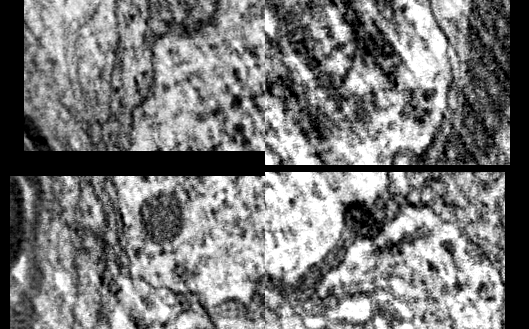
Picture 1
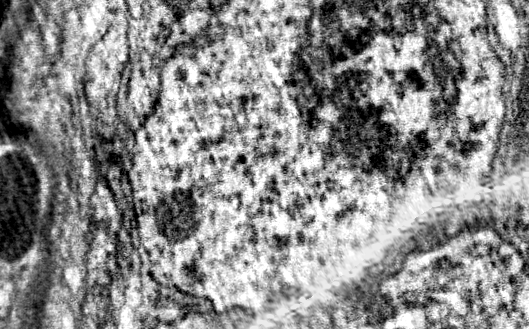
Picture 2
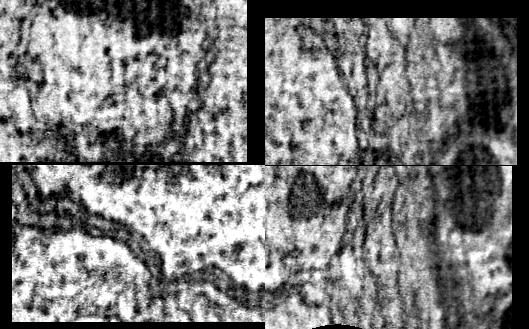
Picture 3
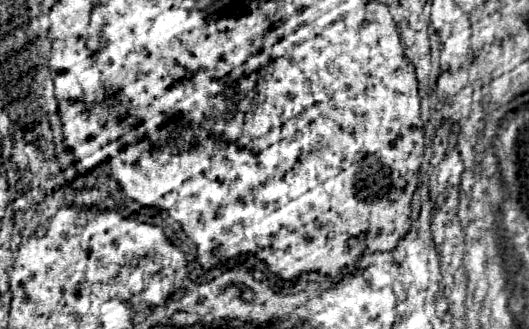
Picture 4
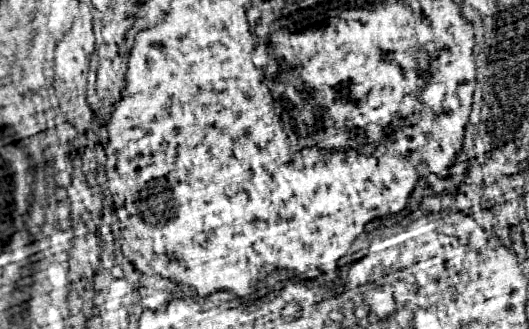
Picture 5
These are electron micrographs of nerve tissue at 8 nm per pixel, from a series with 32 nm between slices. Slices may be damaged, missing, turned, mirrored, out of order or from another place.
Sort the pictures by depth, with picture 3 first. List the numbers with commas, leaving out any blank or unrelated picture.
3, 4, 5, 2, 1

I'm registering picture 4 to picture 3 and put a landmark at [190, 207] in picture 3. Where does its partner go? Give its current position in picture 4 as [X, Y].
[226, 195]

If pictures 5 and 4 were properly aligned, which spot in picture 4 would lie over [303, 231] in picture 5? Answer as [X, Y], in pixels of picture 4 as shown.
[229, 214]

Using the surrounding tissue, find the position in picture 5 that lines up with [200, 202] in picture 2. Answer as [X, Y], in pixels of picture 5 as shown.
[177, 189]

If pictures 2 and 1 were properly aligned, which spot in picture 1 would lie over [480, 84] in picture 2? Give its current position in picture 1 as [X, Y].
[428, 51]

